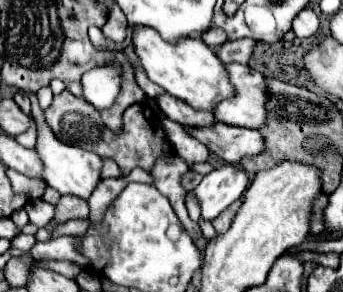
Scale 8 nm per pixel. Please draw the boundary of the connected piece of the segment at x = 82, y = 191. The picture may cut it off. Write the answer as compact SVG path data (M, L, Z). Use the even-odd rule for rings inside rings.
M27 92L31 101L31 116L37 124L36 150L44 162L44 180L48 186L56 188L60 194L72 194L82 200L88 200L90 194L94 192L96 184L100 182L100 170L102 170L102 158L98 154L92 154L84 148L78 146L68 146L62 144L54 138L52 130L44 122L44 111L40 108L36 93Z

